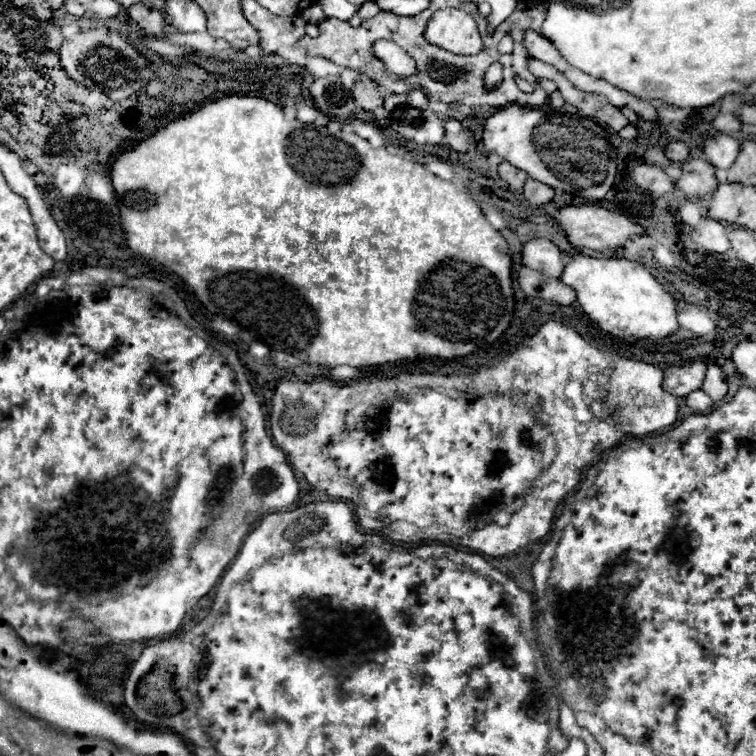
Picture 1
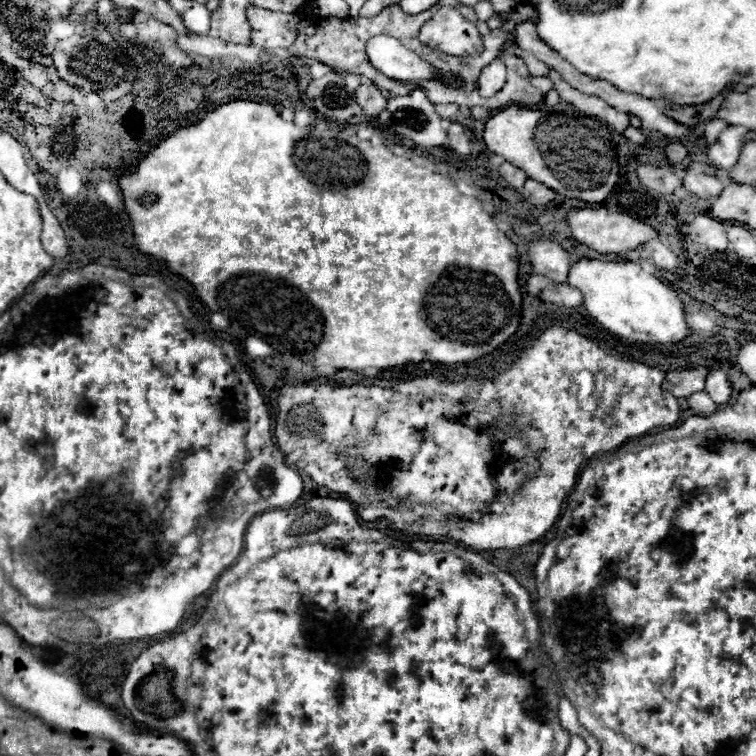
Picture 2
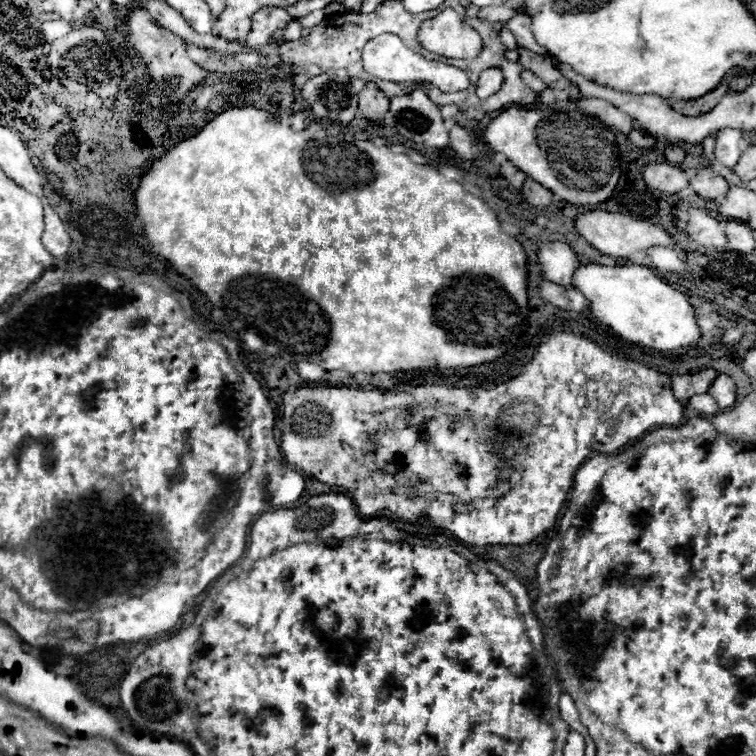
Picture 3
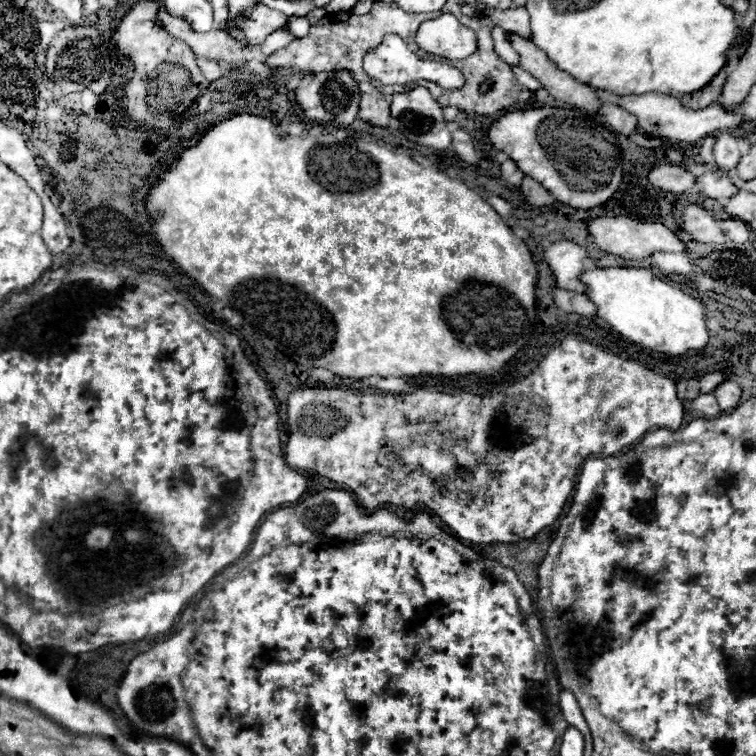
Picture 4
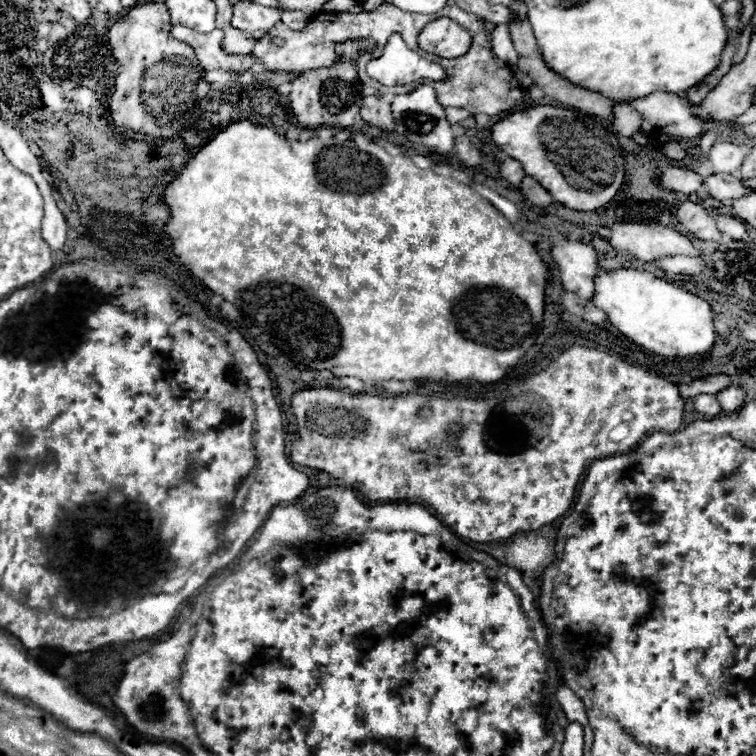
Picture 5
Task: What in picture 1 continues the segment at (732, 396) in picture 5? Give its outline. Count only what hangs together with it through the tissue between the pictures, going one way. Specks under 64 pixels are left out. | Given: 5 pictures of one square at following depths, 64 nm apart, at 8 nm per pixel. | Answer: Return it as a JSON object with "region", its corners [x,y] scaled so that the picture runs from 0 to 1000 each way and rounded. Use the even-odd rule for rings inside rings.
{"region":[[[937,481],[937,489],[934,489],[934,500],[931,500],[929,516],[934,516],[934,521],[939,521],[939,526],[944,526],[944,532],[952,532],[952,529],[963,521],[960,495],[955,492],[952,484]]]}

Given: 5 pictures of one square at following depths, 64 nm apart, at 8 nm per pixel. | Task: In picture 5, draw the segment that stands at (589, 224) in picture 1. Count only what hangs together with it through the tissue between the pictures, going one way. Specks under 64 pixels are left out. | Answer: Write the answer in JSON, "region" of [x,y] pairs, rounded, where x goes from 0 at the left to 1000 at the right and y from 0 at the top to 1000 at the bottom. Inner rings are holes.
{"region":[[[836,294],[812,296],[810,312],[804,317],[812,328],[825,333],[825,339],[839,344],[852,344],[852,347],[865,347],[878,339],[926,339],[929,336],[907,312],[873,296],[836,296]]]}

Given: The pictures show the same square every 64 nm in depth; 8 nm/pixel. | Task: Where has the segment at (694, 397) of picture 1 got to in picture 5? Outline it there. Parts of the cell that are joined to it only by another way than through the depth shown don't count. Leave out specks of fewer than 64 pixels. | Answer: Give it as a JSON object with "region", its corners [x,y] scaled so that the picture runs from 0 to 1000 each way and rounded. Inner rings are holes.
{"region":[[[926,521],[926,524],[921,524],[918,526],[918,540],[923,545],[929,545],[931,550],[939,550],[939,553],[944,553],[944,550],[950,550],[955,545],[947,524],[942,524],[942,521]]]}

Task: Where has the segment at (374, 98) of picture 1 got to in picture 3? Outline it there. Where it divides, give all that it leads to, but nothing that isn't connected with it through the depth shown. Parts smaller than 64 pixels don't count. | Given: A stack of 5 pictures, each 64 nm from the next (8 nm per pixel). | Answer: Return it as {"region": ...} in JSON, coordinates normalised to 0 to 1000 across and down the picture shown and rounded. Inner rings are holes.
{"region":[[[487,114],[474,127],[476,127],[476,135],[474,138],[476,138],[479,153],[487,156],[487,159],[505,161],[508,159],[508,151],[513,148],[513,130],[508,127],[508,122],[503,122],[495,114]]]}

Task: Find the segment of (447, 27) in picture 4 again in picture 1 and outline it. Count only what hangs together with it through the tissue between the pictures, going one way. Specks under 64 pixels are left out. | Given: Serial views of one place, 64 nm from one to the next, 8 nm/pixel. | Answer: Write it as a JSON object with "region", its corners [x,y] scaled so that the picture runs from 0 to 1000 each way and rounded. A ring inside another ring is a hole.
{"region":[[[601,11],[574,16],[563,32],[561,50],[601,71],[632,71],[638,66],[638,50],[627,24]]]}

